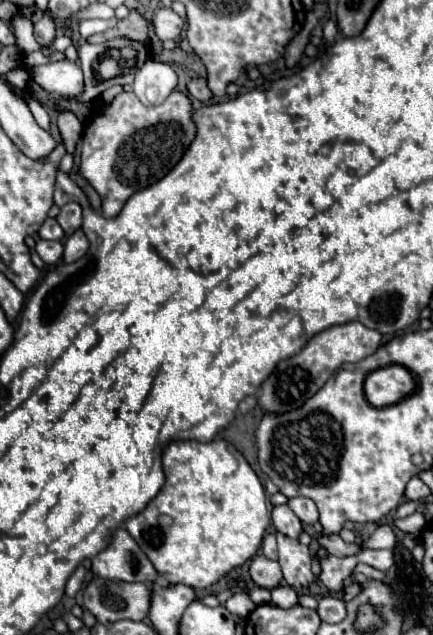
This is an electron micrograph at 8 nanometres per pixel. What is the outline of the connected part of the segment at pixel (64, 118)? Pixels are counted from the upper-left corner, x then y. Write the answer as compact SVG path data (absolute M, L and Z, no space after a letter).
M64 111L58 115L58 129L60 129L60 137L66 145L66 151L72 153L72 143L74 143L74 139L78 139L78 135L72 135L72 113Z

